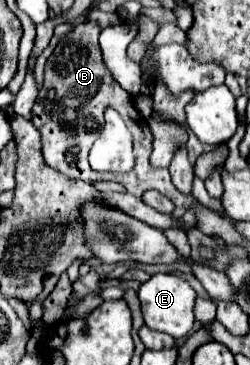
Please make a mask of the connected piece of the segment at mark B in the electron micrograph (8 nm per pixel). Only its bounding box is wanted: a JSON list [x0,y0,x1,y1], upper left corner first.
[31,20,197,208]

